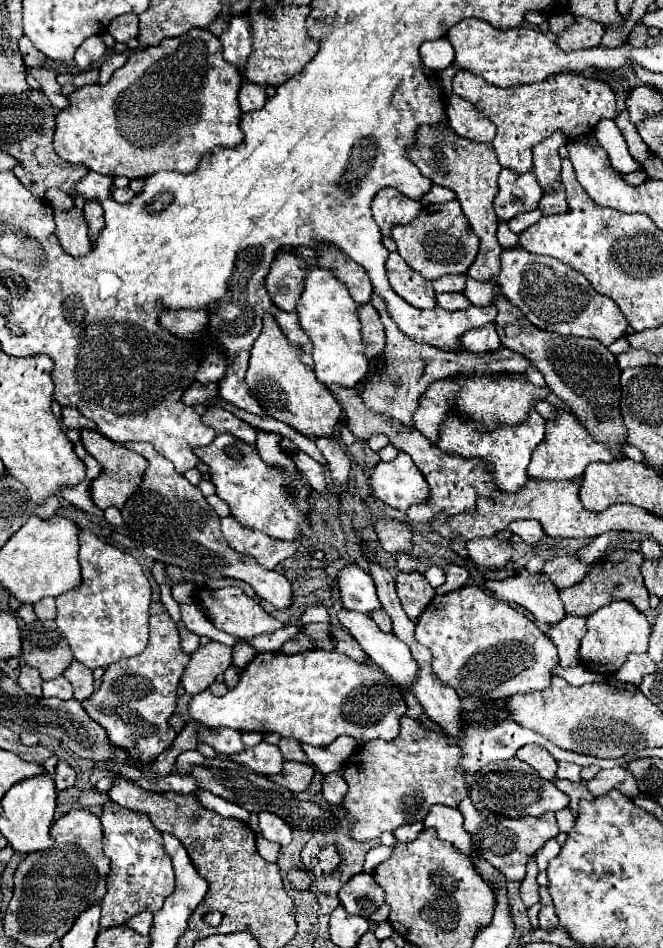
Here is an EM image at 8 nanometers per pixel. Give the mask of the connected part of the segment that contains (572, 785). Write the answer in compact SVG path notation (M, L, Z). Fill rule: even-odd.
M554 780L554 784L556 784L558 790L562 790L562 792L570 798L570 806L568 806L568 808L572 808L572 810L578 810L578 802L580 802L580 800L592 800L592 798L594 798L582 782Z

